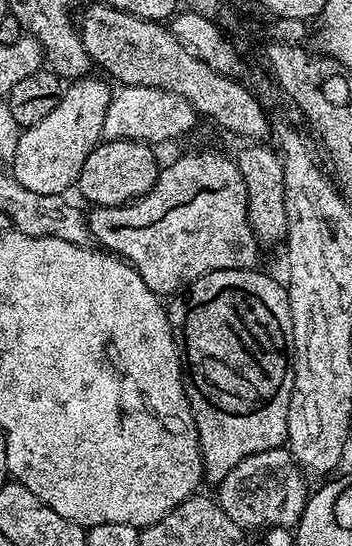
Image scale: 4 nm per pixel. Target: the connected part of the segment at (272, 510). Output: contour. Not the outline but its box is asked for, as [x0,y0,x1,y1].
[216,447,308,530]

